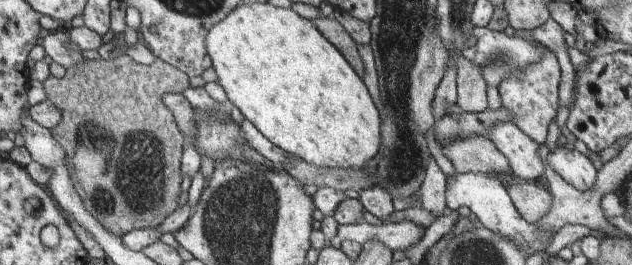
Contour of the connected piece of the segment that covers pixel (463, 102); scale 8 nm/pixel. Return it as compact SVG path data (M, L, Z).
M463 55L458 58L457 109L467 113L484 112L488 109L486 97L487 84L480 72L474 68L474 62L466 60Z

